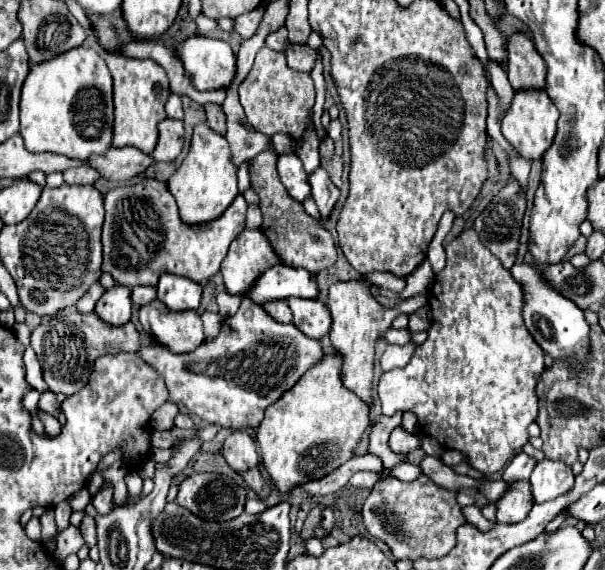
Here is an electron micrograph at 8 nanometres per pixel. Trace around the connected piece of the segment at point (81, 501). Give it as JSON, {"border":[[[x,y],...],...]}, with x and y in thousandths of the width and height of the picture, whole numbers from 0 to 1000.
{"border":[[[142,854],[126,863],[116,875],[116,886],[121,896],[139,896],[149,882],[149,865]]]}

